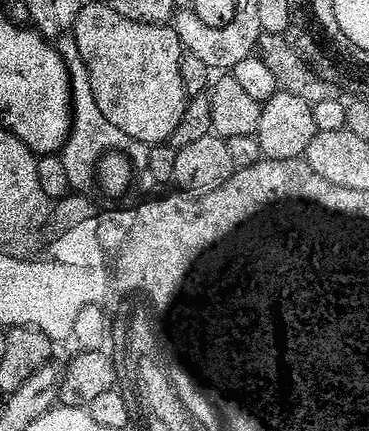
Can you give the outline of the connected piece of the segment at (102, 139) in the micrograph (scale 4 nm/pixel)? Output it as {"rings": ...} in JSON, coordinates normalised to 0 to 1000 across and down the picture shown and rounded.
{"rings":[[[192,74],[163,79],[146,90],[146,104],[152,118],[163,123],[163,137],[179,148],[184,202],[195,216],[195,295],[182,325],[157,350],[195,441],[228,445],[238,429],[252,429],[263,378],[295,353],[333,353],[360,387],[388,387],[401,374],[404,332],[366,329],[352,316],[341,316],[341,306],[309,297],[309,288],[298,288],[287,269],[276,269],[266,241],[255,241],[255,213],[244,204],[244,167],[233,167],[233,146],[211,121],[206,88]]]}

